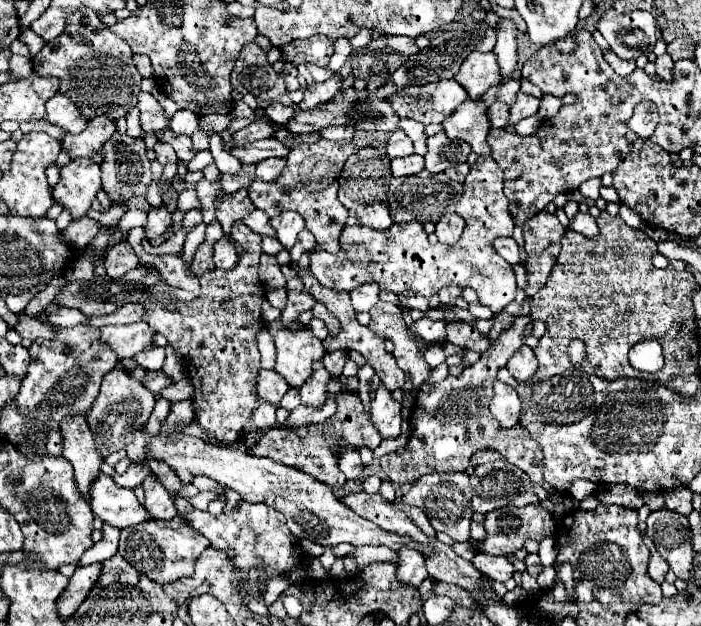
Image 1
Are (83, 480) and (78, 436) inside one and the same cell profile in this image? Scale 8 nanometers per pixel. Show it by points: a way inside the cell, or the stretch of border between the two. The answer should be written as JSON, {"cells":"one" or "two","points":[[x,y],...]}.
{"cells":"one","points":[[81,458]]}

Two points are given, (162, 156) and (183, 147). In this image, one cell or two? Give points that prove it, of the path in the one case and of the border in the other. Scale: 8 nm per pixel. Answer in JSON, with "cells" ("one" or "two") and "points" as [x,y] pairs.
{"cells":"two","points":[[159,141],[163,141],[166,144],[171,144],[172,148],[174,148],[177,154],[178,160]]}

